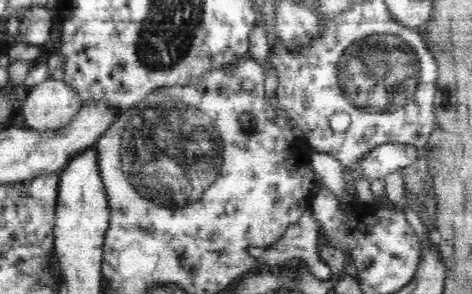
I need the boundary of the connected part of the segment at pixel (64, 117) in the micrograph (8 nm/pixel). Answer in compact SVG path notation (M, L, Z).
M50 77L28 91L18 110L28 129L56 131L72 121L81 105L78 92L64 83L64 79Z

